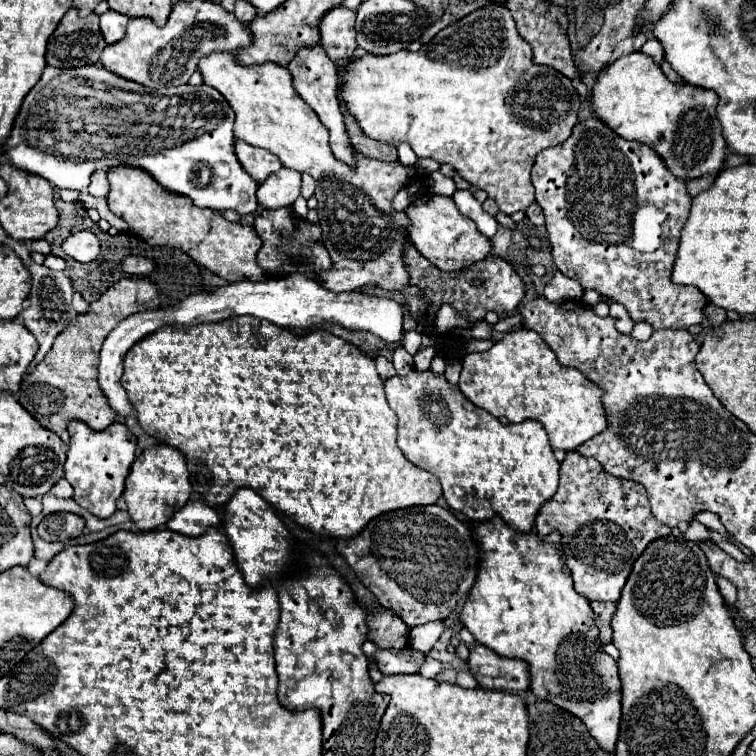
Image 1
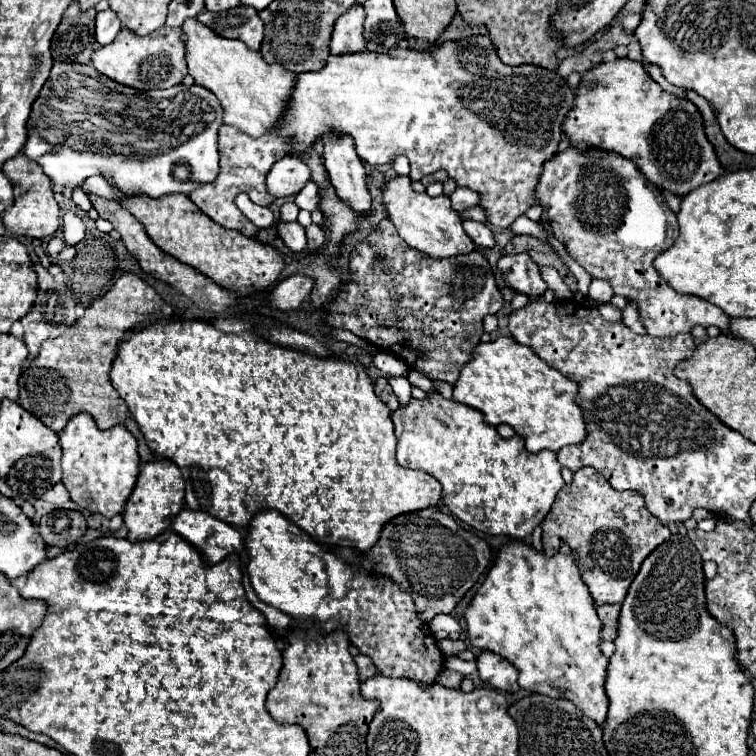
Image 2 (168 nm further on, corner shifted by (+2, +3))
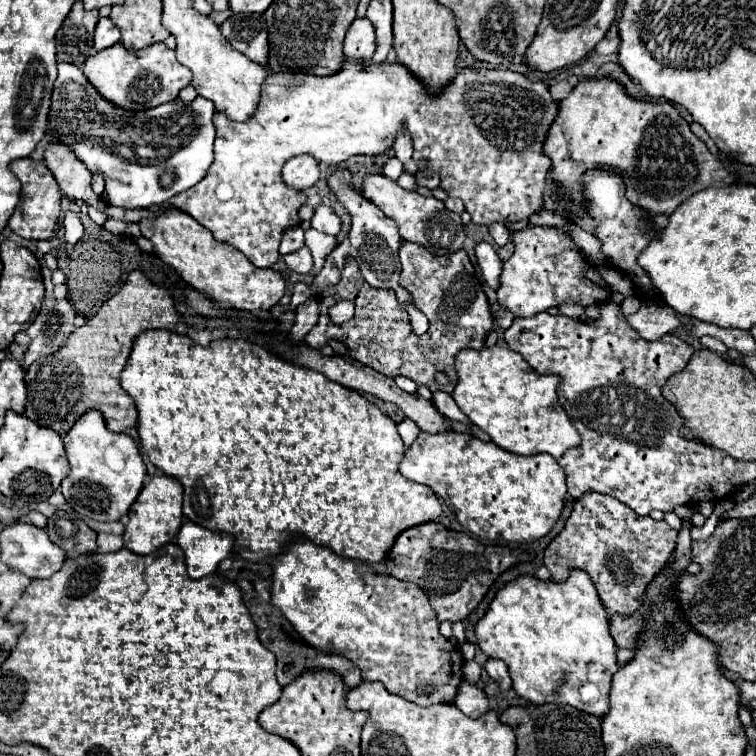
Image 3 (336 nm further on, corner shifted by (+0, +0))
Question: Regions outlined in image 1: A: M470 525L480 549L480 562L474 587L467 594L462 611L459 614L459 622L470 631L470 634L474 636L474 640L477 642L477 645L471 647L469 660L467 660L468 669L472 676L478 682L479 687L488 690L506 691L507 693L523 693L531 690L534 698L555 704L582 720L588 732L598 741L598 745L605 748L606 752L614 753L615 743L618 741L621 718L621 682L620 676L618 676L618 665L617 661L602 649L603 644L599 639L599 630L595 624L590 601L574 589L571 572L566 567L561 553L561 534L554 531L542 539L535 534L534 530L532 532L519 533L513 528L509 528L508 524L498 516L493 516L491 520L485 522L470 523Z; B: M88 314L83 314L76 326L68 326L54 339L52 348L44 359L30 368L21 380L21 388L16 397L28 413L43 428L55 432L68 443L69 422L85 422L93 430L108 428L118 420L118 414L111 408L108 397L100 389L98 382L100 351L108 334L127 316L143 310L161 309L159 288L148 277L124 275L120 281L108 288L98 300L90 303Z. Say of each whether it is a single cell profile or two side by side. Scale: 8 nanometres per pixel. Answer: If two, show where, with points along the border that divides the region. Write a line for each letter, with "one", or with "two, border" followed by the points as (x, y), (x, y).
A: two, border (477, 644), (485, 645), (506, 657), (521, 659), (529, 674), (529, 689)
B: one

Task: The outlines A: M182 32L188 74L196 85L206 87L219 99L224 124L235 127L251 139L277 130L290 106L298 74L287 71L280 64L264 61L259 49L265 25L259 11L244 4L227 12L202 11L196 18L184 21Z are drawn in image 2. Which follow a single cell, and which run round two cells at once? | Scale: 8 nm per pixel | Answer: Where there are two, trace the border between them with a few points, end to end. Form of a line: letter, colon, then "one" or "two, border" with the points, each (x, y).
A: two, border (194, 18), (219, 35), (239, 38), (250, 48), (258, 51)

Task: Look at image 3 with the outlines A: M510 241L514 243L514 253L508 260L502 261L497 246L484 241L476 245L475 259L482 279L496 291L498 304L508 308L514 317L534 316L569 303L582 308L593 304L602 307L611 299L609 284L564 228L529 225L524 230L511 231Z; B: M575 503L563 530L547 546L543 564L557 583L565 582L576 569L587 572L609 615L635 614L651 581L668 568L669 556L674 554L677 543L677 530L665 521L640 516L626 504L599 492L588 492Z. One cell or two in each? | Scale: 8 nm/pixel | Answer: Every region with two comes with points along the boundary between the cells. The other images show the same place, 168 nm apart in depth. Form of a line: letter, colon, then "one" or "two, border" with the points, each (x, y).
A: two, border (503, 261), (499, 278), (500, 285), (496, 291)
B: one

